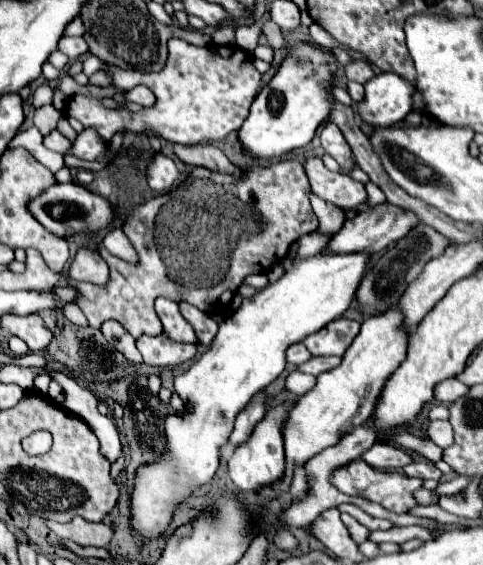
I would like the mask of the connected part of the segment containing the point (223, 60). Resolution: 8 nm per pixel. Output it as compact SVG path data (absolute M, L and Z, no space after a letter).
M170 39L168 43L168 63L158 73L142 73L142 71L118 71L116 67L110 67L110 75L114 79L116 89L132 89L136 85L146 85L152 93L156 93L156 105L142 111L126 111L126 109L108 109L102 105L102 99L90 97L90 95L72 95L66 101L64 115L78 119L84 129L94 129L106 143L116 133L156 133L168 143L200 143L200 141L220 141L230 131L236 131L242 127L250 103L256 97L256 89L260 85L260 73L250 63L252 59L238 47L196 47L182 39Z

